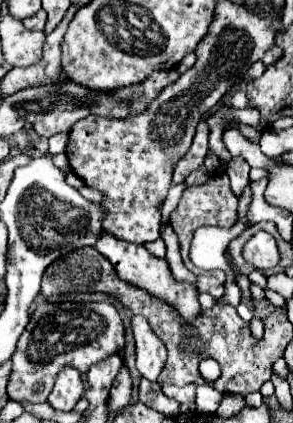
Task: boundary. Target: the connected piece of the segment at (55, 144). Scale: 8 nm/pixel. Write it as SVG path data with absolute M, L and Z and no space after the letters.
M59 133L51 136L48 139L50 154L63 153L66 151L69 141L69 136L67 133Z

